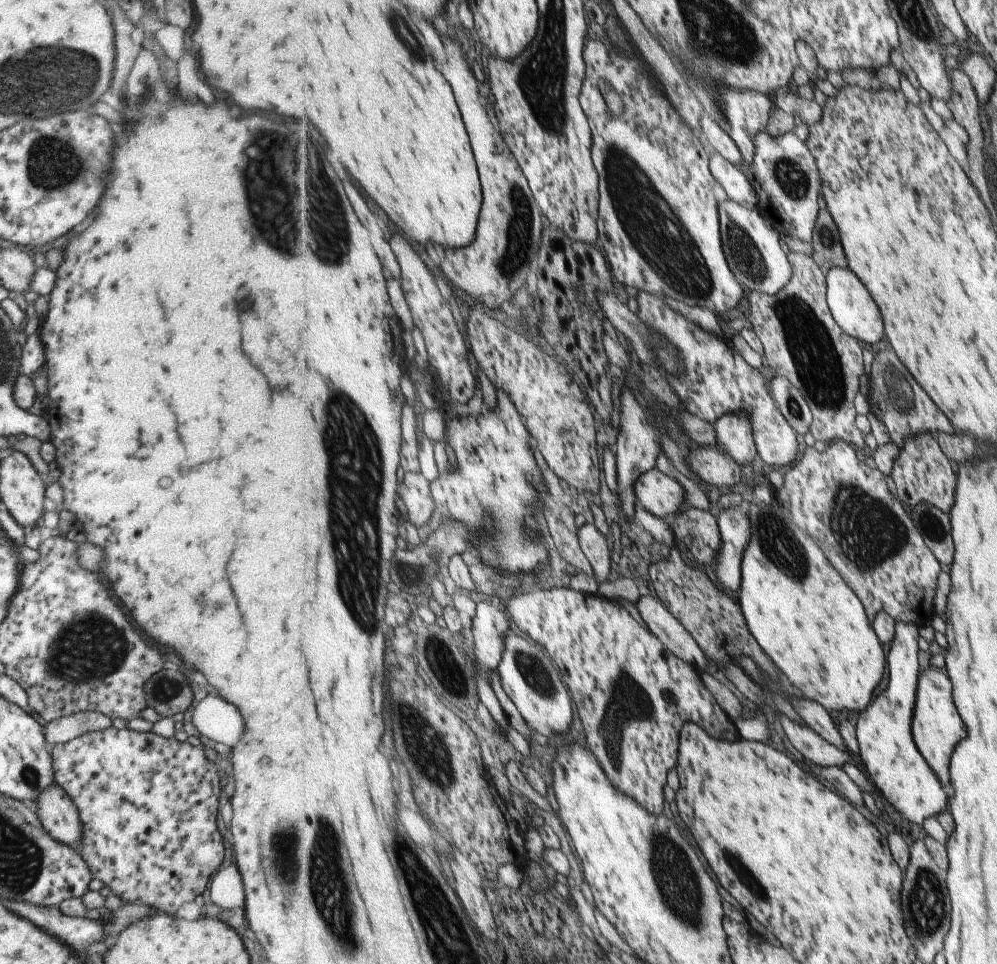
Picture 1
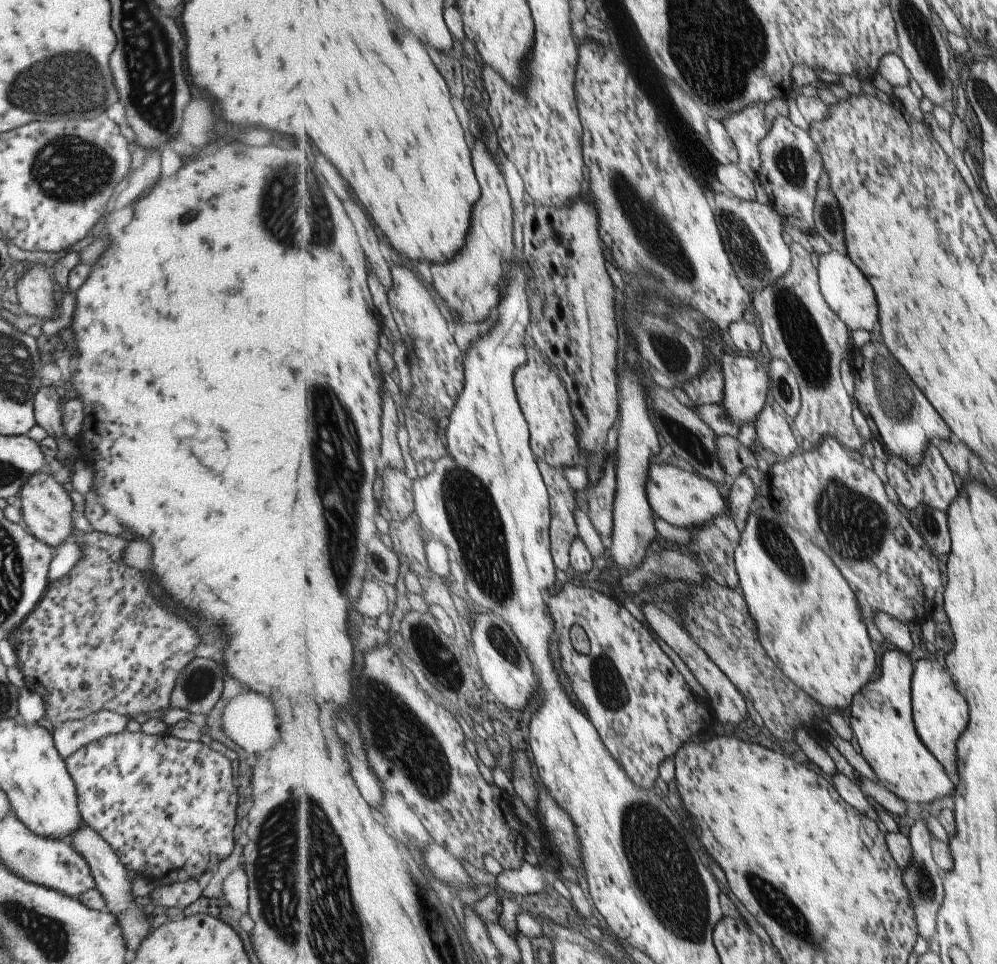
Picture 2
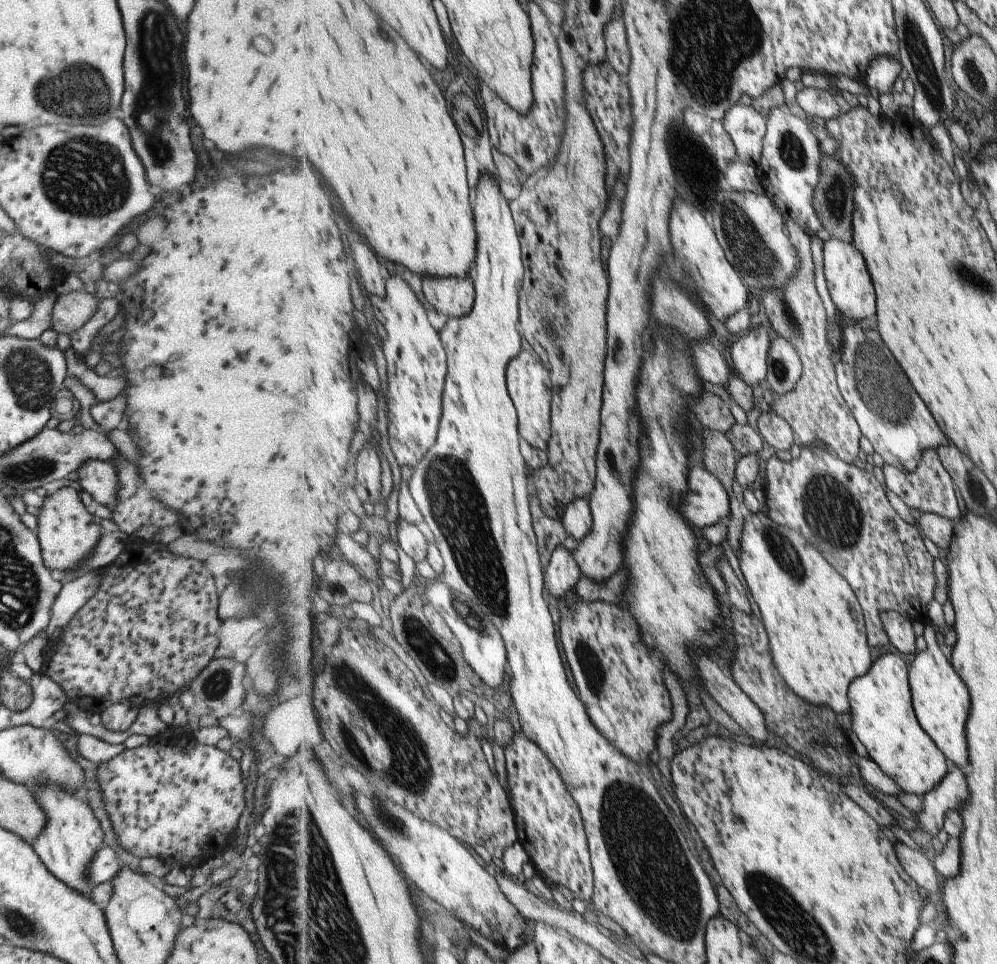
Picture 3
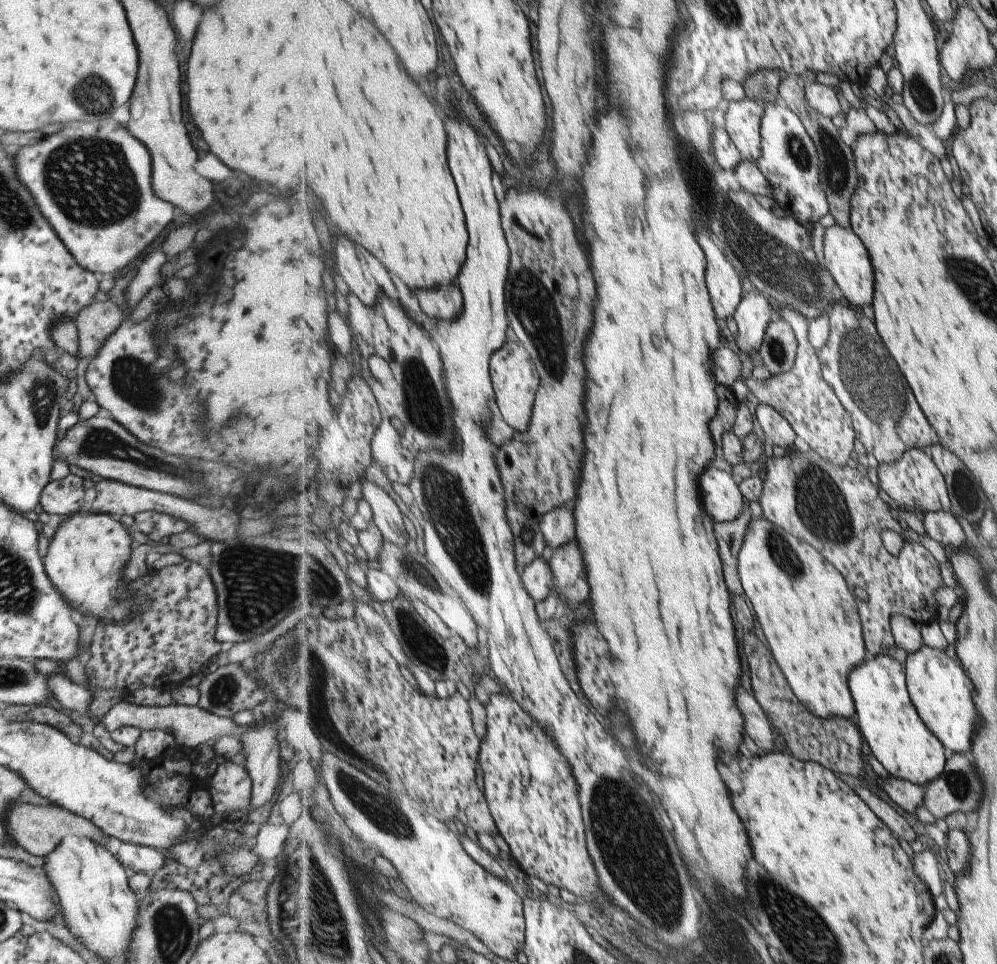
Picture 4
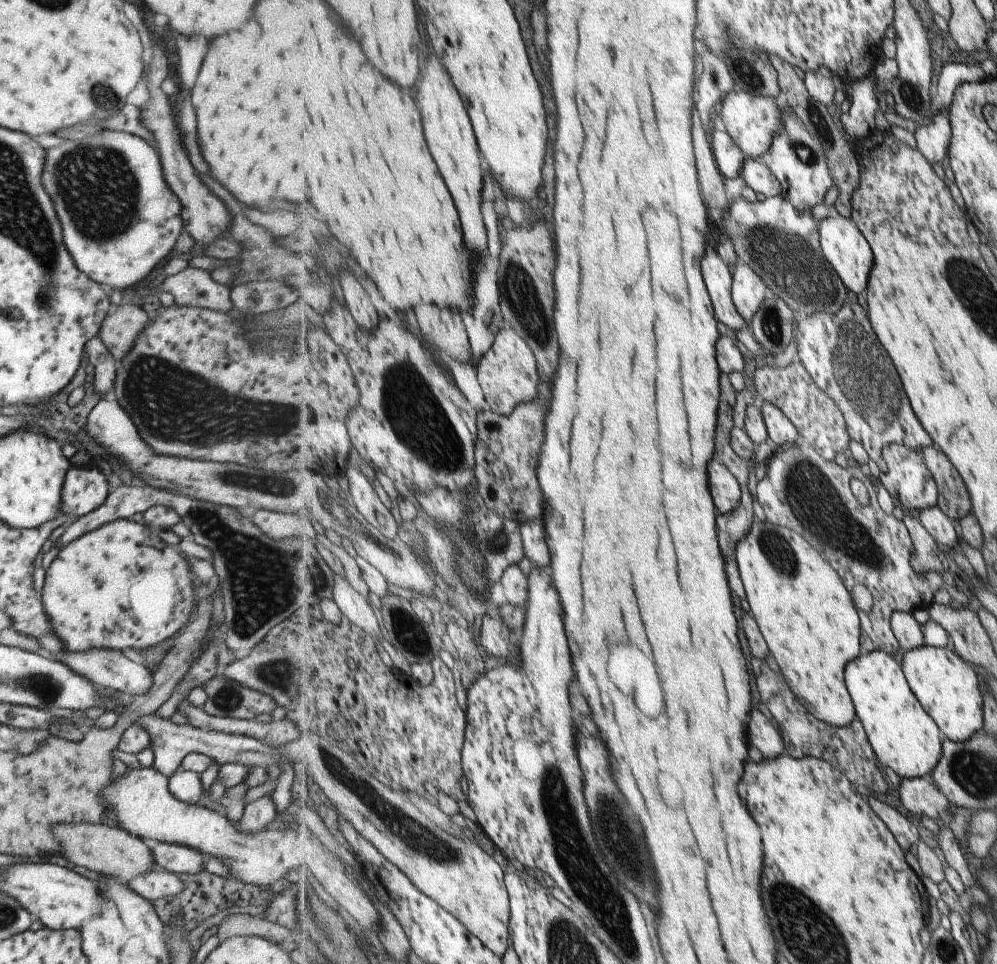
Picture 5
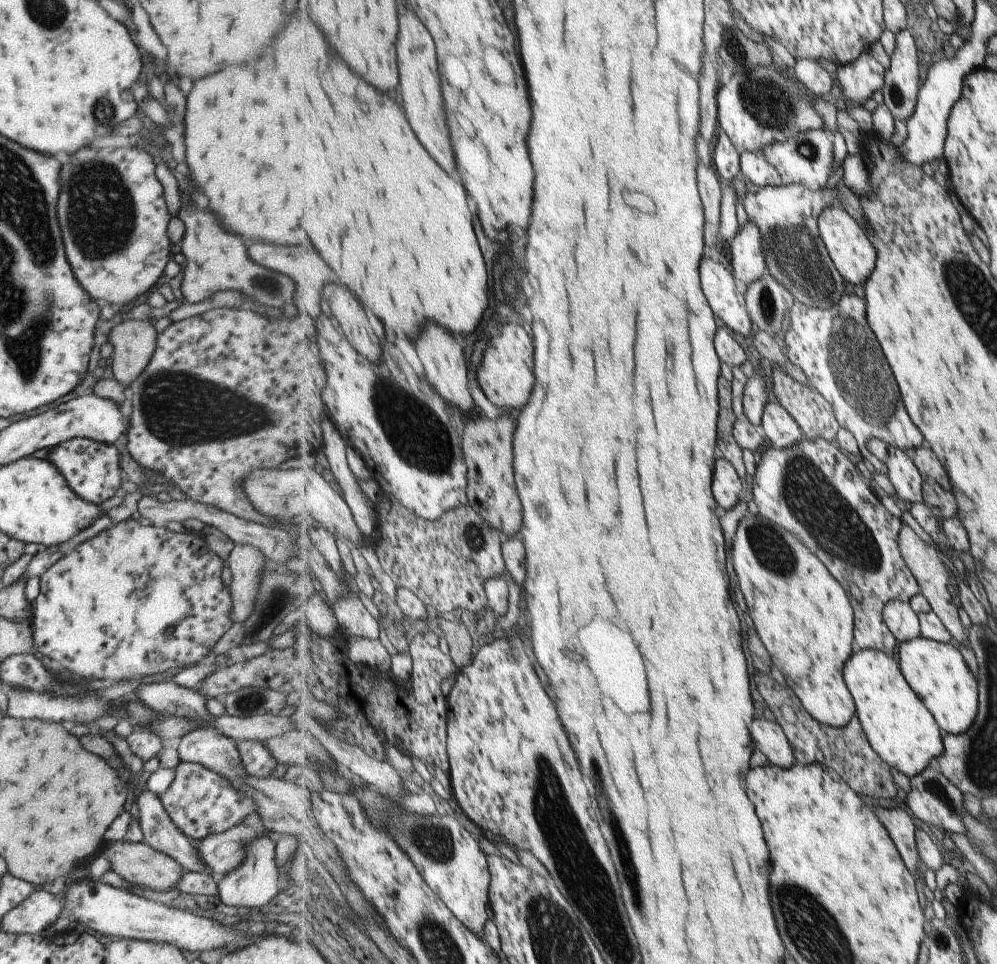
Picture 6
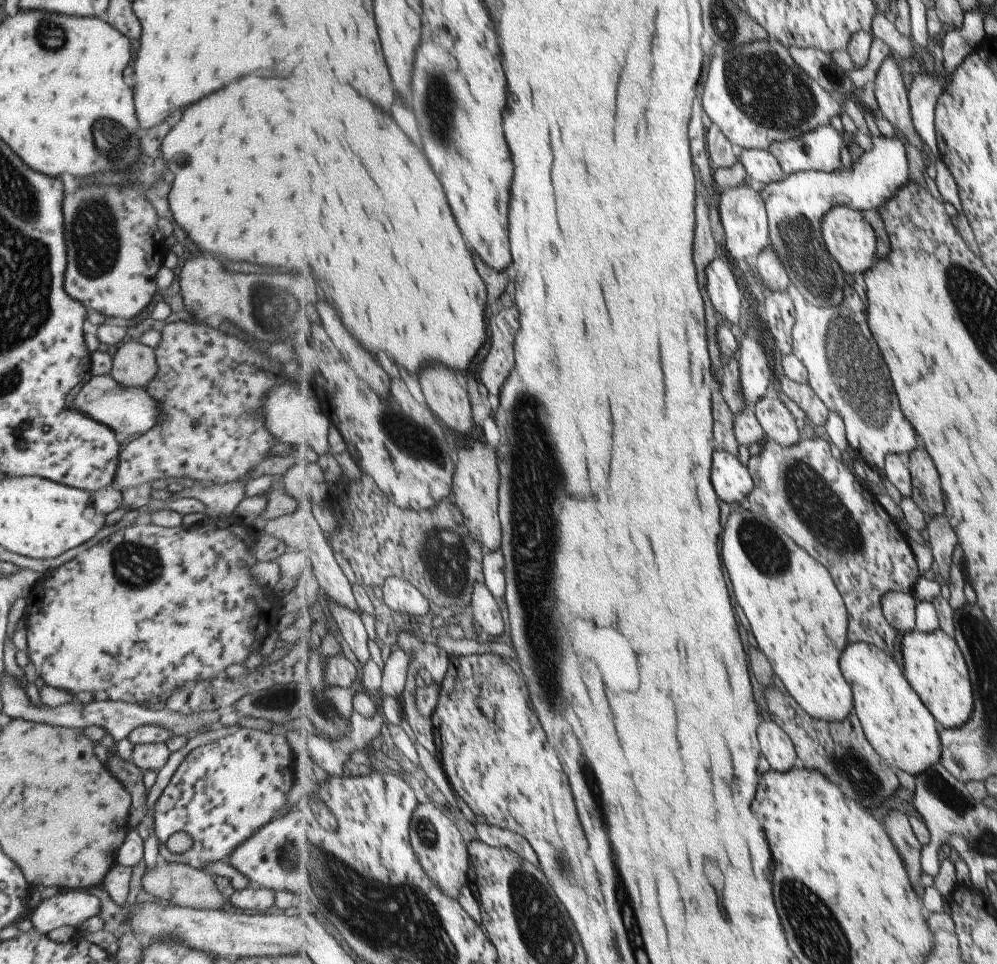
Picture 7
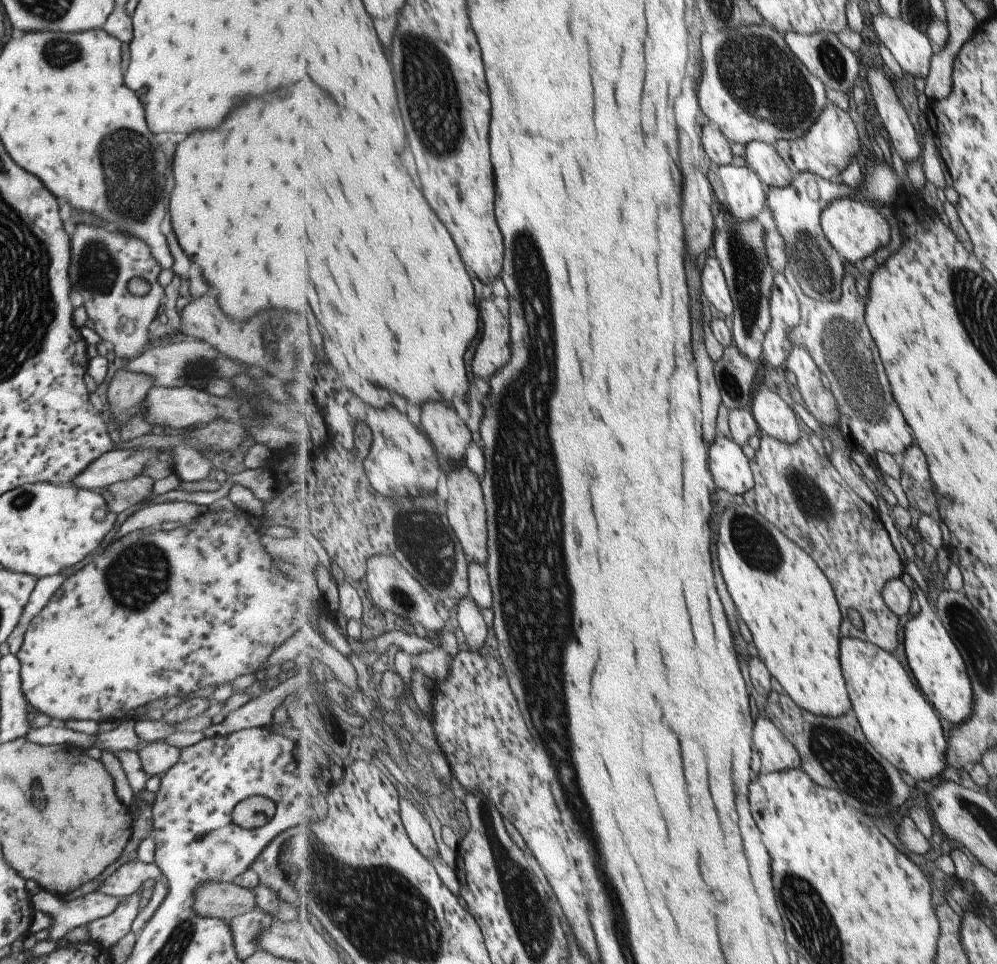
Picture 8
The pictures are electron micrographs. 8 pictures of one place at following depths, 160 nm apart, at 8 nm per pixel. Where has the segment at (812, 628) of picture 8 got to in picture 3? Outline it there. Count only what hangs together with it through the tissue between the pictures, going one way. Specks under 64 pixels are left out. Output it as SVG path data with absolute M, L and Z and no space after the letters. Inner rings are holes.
M769 510L764 512L753 513L750 518L743 522L741 542L739 542L739 550L737 554L738 570L747 584L751 596L757 602L760 615L762 616L764 625L769 638L771 638L771 648L775 654L775 664L779 666L779 672L783 675L785 682L801 697L813 703L814 705L823 705L831 707L836 713L851 713L852 706L850 702L850 684L859 677L865 676L873 666L873 658L871 658L871 645L868 639L868 628L865 628L865 616L863 616L863 607L855 594L854 587L842 575L837 574L837 570L821 556L821 552L809 542L805 540L803 534L799 534L797 530L782 526L776 523L770 517Z

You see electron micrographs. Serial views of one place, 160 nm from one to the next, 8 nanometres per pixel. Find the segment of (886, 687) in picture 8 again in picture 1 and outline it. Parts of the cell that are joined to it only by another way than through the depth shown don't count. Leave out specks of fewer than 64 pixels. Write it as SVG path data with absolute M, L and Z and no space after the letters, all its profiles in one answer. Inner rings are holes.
M896 621L896 637L887 657L888 686L864 711L859 712L856 736L858 755L874 784L899 814L921 825L927 818L937 818L950 808L951 798L943 792L943 782L913 740L913 714L918 700L917 682L921 676L919 649L919 626Z

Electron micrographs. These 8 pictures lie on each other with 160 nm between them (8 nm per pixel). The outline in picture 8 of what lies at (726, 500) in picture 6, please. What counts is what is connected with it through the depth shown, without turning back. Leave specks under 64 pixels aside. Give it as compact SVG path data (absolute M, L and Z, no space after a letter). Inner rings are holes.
M721 433L711 446L711 472L717 486L732 495L744 495L756 485L750 460L741 445Z

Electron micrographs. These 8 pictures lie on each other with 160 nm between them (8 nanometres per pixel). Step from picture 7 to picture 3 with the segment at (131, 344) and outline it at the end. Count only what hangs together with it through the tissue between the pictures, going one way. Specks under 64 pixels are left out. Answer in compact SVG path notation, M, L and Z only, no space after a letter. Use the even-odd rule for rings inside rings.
M84 290L57 295L50 318L55 332L69 334L78 329L94 313L98 301Z

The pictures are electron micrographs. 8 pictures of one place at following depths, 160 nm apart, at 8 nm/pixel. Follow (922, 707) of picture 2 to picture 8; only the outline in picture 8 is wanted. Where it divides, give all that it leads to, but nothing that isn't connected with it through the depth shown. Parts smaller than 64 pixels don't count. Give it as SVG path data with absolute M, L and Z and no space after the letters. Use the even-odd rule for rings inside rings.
M915 583L915 594L921 604L921 612L907 622L904 628L904 648L908 664L918 678L919 686L935 708L954 728L963 724L971 714L972 688L965 674L962 651L959 650L953 635L946 629L938 612L933 610L926 597Z

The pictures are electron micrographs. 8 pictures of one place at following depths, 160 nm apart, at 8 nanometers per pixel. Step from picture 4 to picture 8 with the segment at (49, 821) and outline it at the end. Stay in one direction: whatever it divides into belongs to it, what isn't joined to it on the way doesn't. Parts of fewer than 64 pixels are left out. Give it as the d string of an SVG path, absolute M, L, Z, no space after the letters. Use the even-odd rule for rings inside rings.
M206 882L192 890L192 909L202 917L229 922L256 905L254 893L226 882Z

